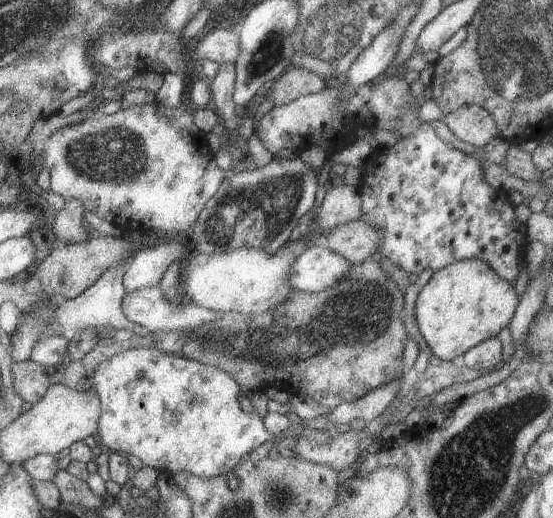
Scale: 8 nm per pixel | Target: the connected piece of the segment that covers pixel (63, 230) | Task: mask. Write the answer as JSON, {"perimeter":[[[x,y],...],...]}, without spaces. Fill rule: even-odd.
{"perimeter":[[[68,199],[64,202],[62,209],[53,212],[54,222],[50,229],[54,235],[55,244],[87,241],[92,232],[84,222],[82,211],[85,210],[78,199]]]}

